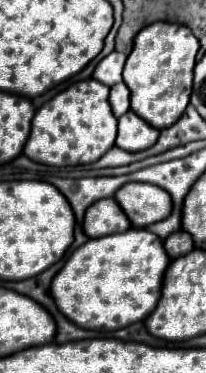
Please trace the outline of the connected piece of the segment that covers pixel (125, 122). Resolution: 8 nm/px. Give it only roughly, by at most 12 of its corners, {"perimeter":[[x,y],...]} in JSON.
{"perimeter":[[133,111],[119,117],[117,147],[143,151],[159,131]]}

